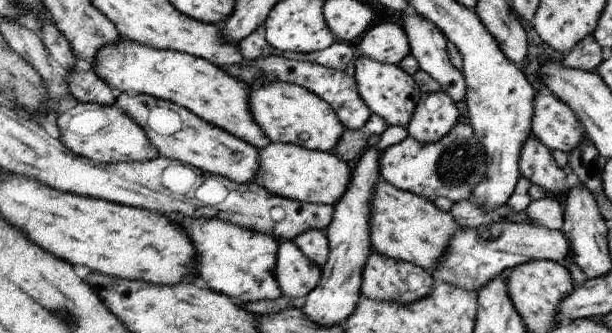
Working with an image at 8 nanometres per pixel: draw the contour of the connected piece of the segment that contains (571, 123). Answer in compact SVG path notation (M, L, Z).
M553 94L535 95L532 134L549 150L570 153L586 133L576 113Z

